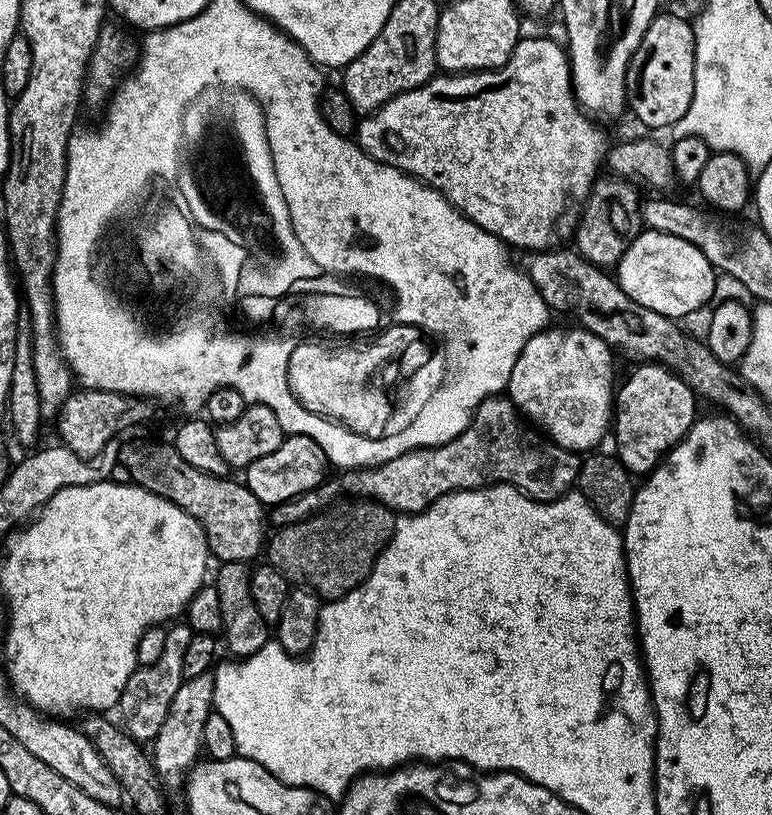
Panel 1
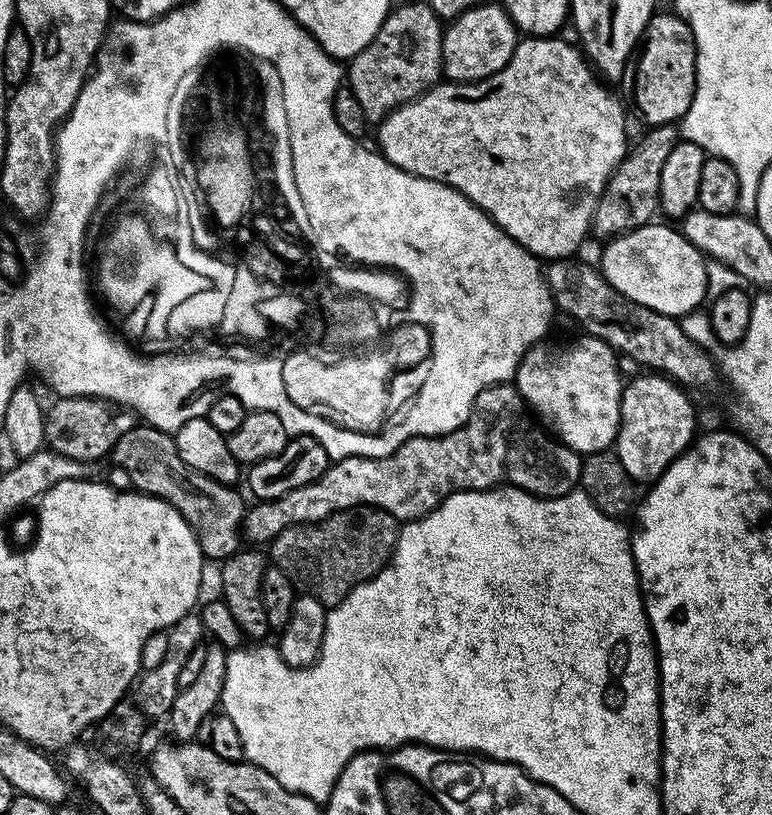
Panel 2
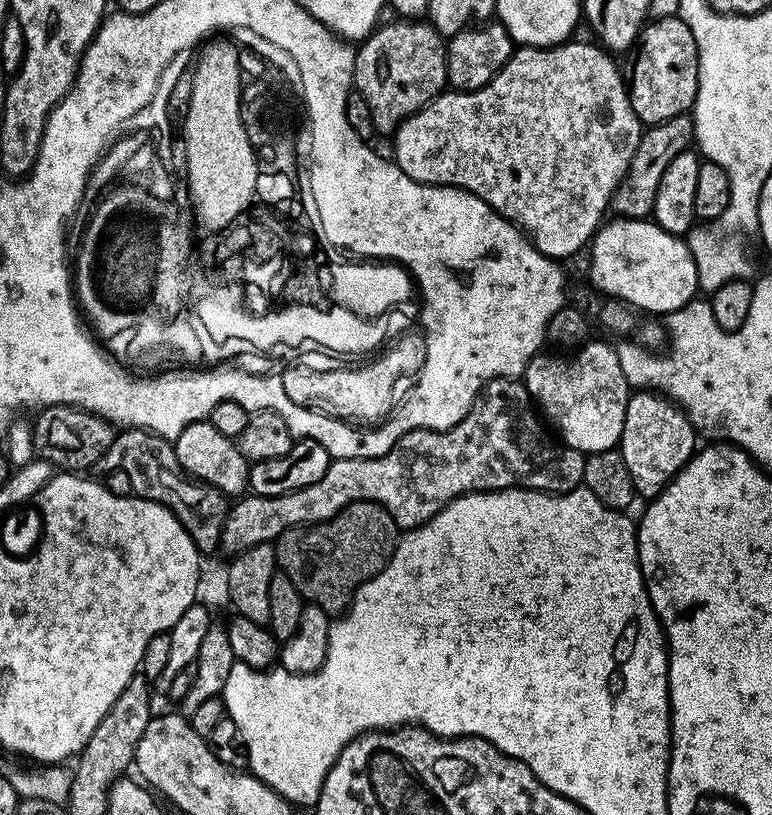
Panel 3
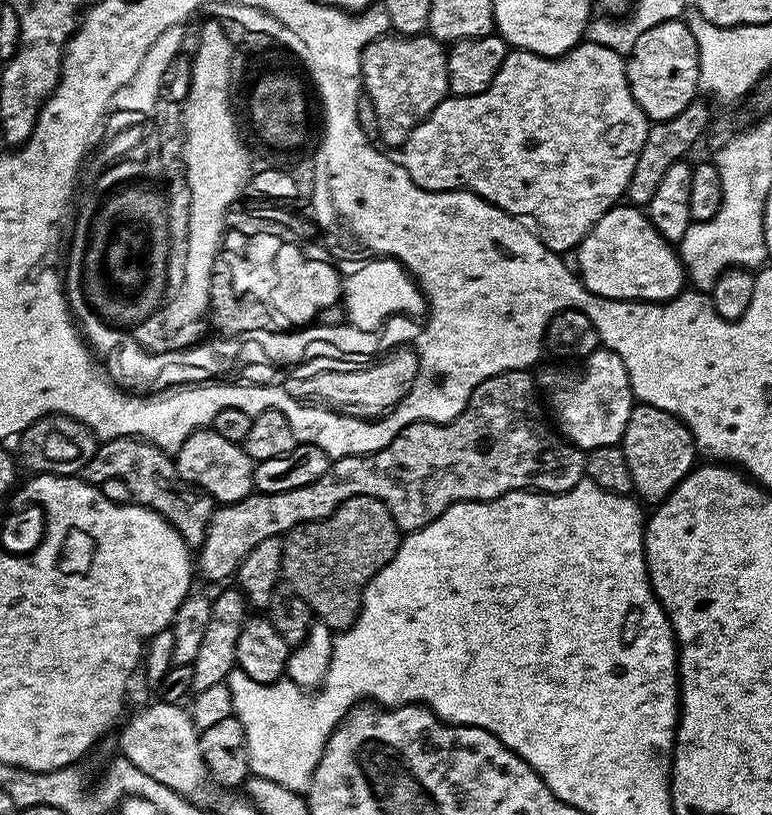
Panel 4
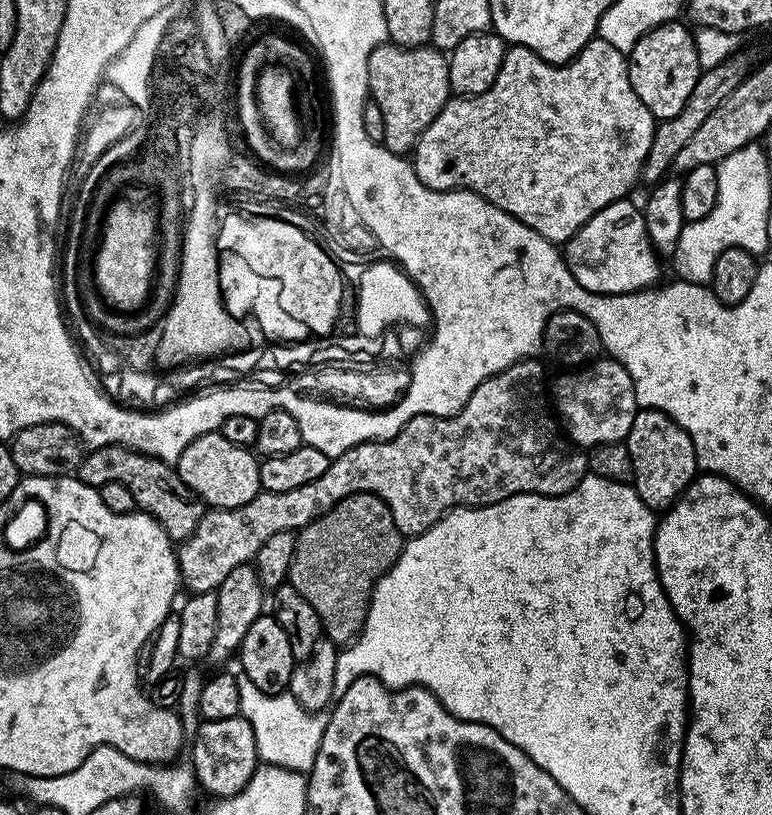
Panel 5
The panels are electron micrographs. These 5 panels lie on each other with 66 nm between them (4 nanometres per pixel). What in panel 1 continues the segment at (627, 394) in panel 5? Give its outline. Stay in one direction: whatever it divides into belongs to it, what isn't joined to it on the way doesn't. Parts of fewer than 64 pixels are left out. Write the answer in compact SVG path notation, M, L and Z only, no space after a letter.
M573 326L573 328L552 328L549 327L543 332L534 334L526 346L522 346L522 354L518 354L518 362L514 362L514 370L510 370L510 382L506 389L506 395L512 401L512 405L520 411L521 416L527 418L539 431L543 432L549 440L554 441L558 446L568 448L577 454L588 454L604 440L604 435L609 435L610 425L614 420L614 383L612 384L612 355L613 349L602 338L598 338L593 332L587 332L585 328Z

